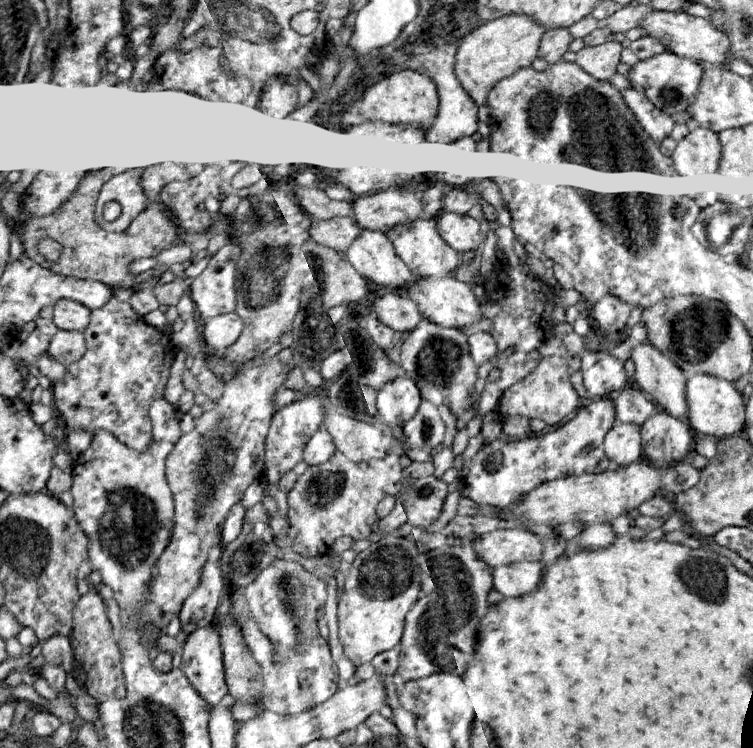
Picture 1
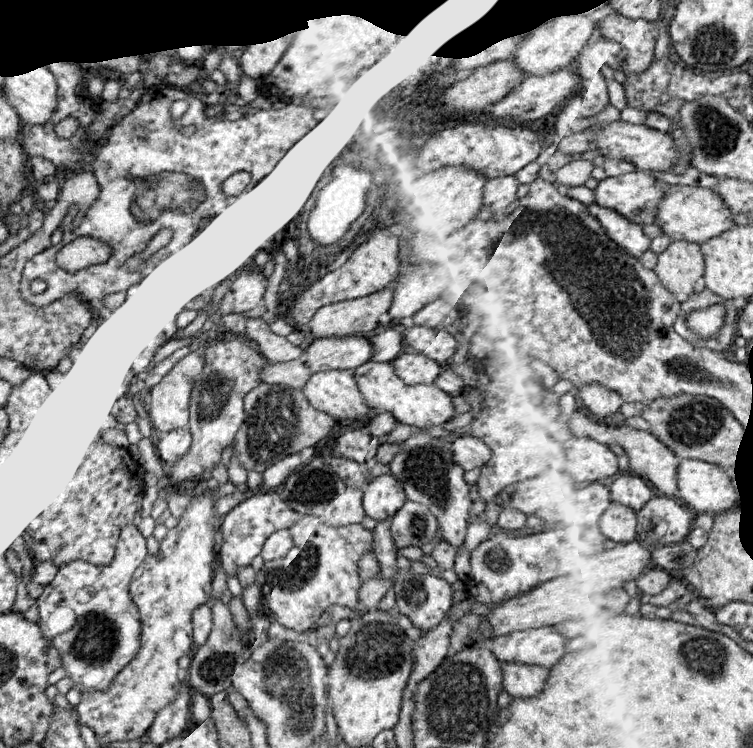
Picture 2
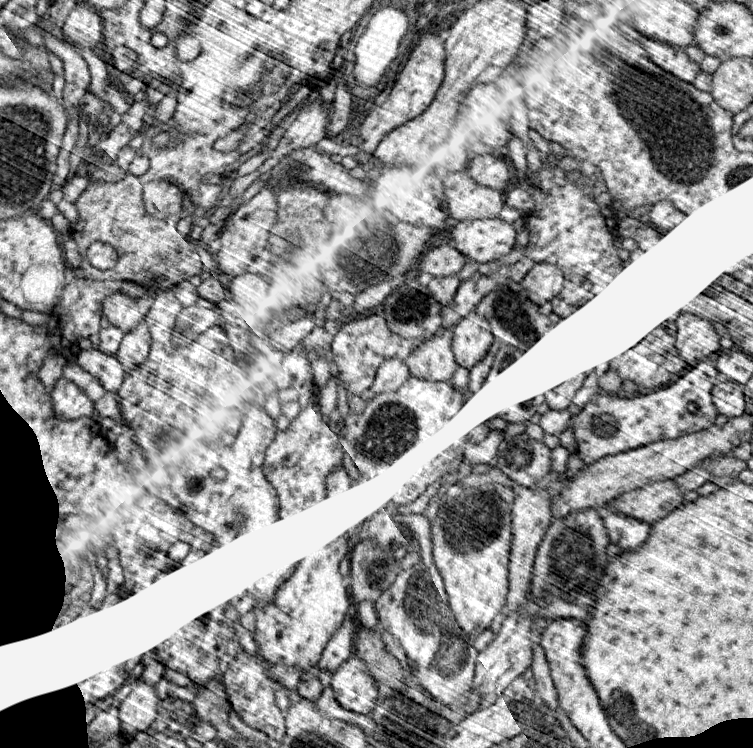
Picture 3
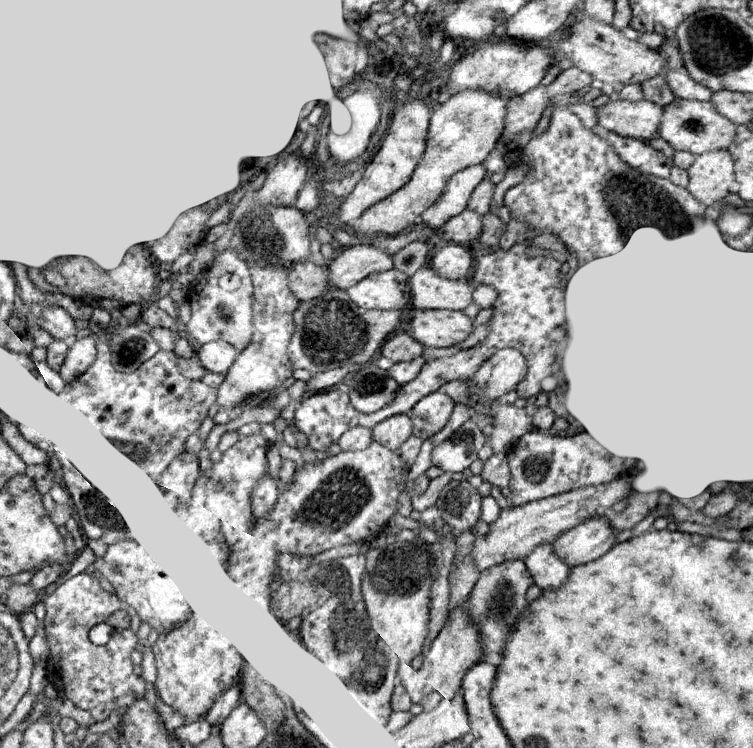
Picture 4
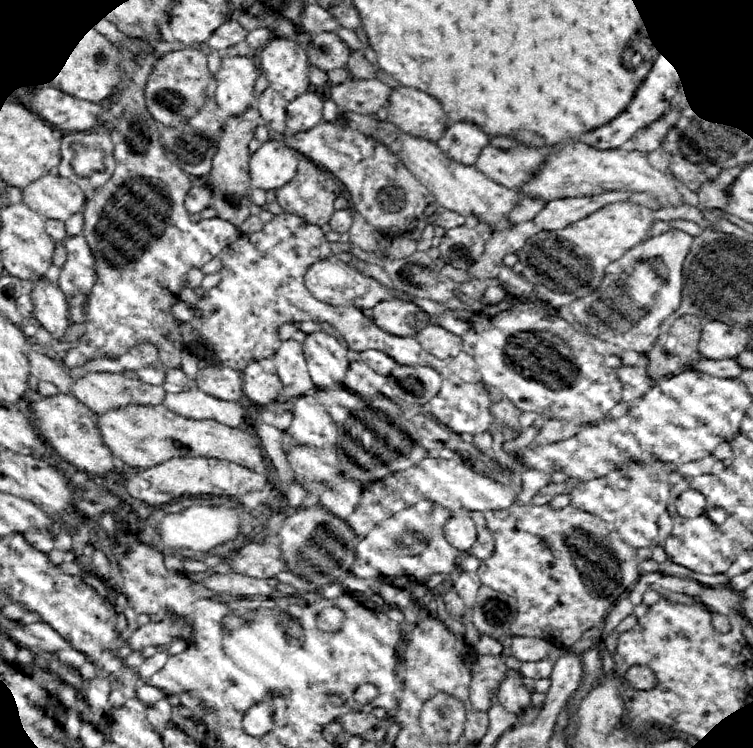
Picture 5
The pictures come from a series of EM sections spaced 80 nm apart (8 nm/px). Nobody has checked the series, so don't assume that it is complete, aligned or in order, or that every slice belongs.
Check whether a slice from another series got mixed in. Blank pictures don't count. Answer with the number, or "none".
none

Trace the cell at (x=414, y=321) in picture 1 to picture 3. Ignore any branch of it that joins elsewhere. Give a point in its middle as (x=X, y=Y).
(x=443, y=261)

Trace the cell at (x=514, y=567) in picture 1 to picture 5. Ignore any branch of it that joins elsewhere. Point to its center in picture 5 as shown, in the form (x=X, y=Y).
(x=461, y=141)

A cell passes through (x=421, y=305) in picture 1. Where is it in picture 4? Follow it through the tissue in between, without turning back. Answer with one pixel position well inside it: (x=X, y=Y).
(x=431, y=328)

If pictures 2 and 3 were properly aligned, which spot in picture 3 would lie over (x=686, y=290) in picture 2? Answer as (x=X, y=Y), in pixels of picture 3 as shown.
(x=740, y=107)

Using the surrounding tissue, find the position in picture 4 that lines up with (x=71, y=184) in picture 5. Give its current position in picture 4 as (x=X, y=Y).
(x=717, y=194)

